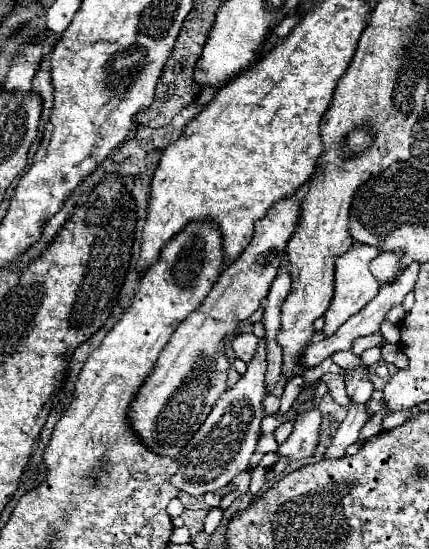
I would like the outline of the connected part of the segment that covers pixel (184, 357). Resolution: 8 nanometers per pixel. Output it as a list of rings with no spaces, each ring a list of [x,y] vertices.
[[[295,194],[277,200],[277,204],[257,220],[253,240],[245,252],[221,272],[201,306],[177,326],[169,344],[163,348],[157,368],[153,368],[149,380],[145,380],[141,392],[137,392],[137,402],[133,400],[133,408],[129,408],[129,424],[151,452],[175,458],[205,422],[215,400],[227,390],[225,382],[231,364],[225,354],[225,344],[231,334],[237,334],[239,322],[249,318],[269,294],[269,284],[279,272],[287,242],[297,230],[299,214],[301,202]]]

